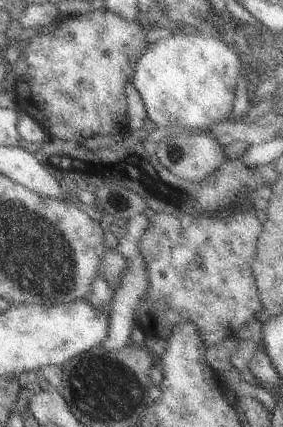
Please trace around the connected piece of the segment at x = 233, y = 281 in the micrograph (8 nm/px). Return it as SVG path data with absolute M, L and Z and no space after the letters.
M240 205L234 209L234 213L224 213L222 217L212 219L202 217L198 221L194 221L192 215L152 215L146 233L140 238L140 255L146 259L150 287L134 313L134 323L146 336L152 335L168 340L180 323L192 321L198 327L198 333L207 348L220 343L226 337L235 336L262 310L256 275L252 271L252 263L256 257L256 242L262 228L263 224L258 220L256 212L252 209L242 209Z

